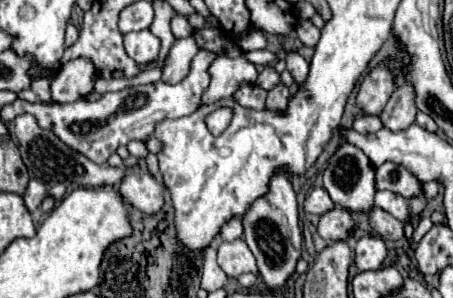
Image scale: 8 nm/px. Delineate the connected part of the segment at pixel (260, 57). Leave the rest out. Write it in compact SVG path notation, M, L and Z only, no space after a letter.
M256 50L256 52L244 52L246 58L254 64L274 64L276 62L276 54L268 52L268 50Z

